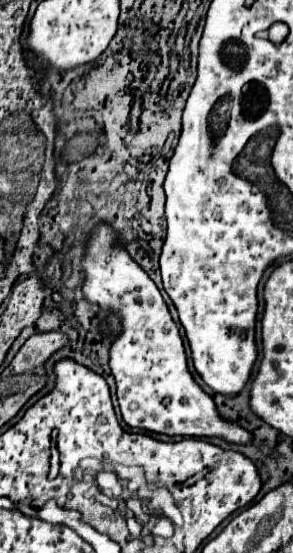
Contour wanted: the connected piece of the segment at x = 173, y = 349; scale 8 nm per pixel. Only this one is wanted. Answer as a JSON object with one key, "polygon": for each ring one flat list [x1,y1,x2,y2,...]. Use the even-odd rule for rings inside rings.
{"polygon":[[98,223,98,227,94,229,86,245,82,269,86,273,84,297,90,303,98,305,100,309,110,309,112,313,116,313,122,323,122,335,112,343,112,349,110,349,110,369,116,379,116,387,118,387,116,395,118,395,124,423,134,429,144,429,144,431,160,433,168,437,216,437,218,435,218,437,224,437,228,443,250,443,252,435,236,423,226,423,218,415,212,397,204,393,202,387,194,381,192,373,188,371,182,337,178,333,176,323,172,321,172,315,158,287,140,269,140,265,124,251,124,247,118,245,116,233,108,223]]}

